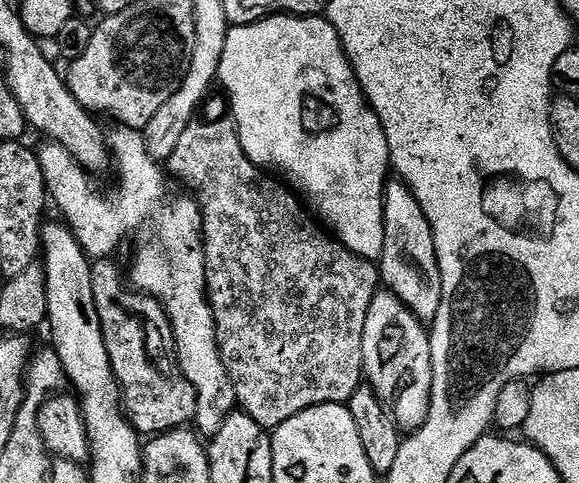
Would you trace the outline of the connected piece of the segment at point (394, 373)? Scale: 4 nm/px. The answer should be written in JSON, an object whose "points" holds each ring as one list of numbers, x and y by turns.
{"points":[[387,289,378,290,371,301,371,309,367,309,367,325,363,325,363,361,365,362,364,378,382,403,389,408,389,414,397,422,402,432,412,433,420,429,427,421,431,409,431,385,433,384,433,362,431,361,431,345,426,324,420,323]]}

